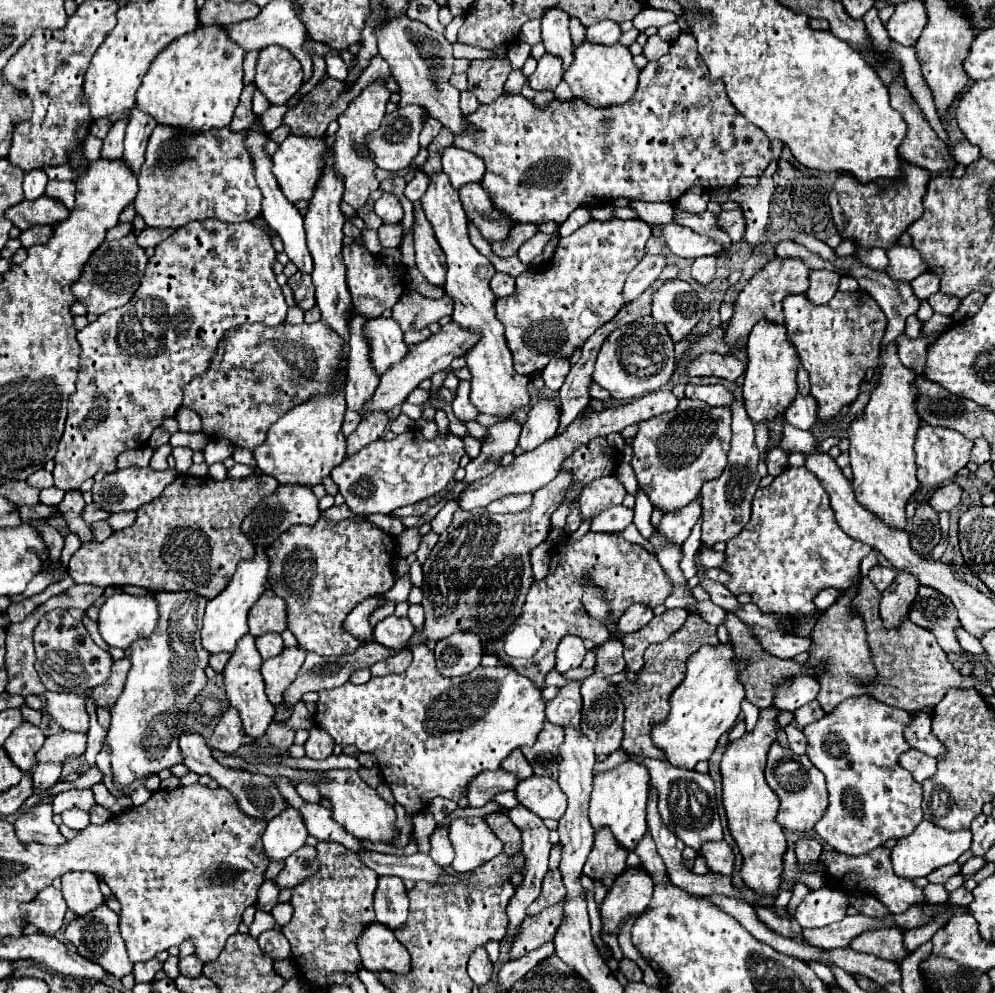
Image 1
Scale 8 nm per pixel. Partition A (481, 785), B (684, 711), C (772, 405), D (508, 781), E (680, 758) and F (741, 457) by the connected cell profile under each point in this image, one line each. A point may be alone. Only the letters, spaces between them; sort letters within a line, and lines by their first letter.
A D
B E
C
F

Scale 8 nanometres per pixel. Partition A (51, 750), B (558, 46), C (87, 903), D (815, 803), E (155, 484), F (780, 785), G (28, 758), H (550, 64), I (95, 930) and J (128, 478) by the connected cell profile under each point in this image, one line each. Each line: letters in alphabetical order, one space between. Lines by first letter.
A
B
C
D F
E J
G
H
I

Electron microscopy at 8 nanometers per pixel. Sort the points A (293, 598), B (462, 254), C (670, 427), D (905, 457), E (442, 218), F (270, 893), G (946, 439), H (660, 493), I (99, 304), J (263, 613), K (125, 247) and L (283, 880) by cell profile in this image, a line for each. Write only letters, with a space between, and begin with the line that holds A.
A
B E
C H
D
F
G
I K
J
L

